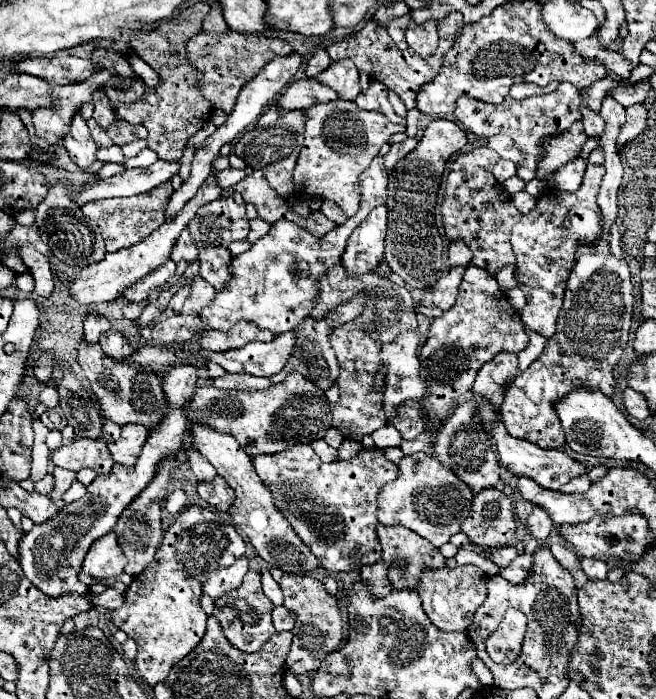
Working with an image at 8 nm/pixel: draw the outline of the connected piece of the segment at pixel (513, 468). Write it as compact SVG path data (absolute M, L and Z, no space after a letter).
M493 421L493 429L491 429L491 435L497 443L497 451L499 451L499 463L509 469L513 475L517 477L529 477L533 481L537 481L541 487L545 489L559 489L561 485L565 485L567 481L571 481L573 477L579 477L579 475L587 475L587 471L591 469L589 465L581 463L581 461L575 461L573 457L569 457L565 451L561 449L541 449L539 445L533 445L533 443L527 443L523 439L515 439L511 437L503 423L501 421Z

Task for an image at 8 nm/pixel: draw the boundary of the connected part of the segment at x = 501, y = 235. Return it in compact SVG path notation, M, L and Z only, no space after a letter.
M477 147L469 153L461 153L449 167L445 197L441 205L441 221L449 241L465 241L473 253L471 263L487 269L495 275L501 267L515 263L511 251L511 229L521 219L521 213L511 203L511 195L493 177L493 167L499 161L497 151L489 147Z

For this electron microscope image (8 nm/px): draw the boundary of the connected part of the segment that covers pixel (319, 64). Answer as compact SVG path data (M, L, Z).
M319 49L319 51L307 61L305 73L307 73L307 77L315 77L315 75L323 73L331 63L333 63L333 61L331 61L331 57L327 57L327 51L325 51L325 49Z

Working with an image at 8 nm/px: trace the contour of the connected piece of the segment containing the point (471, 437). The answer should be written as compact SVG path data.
M475 403L459 405L453 411L453 415L449 419L445 419L443 425L439 427L439 431L435 431L433 435L427 431L419 435L419 439L415 439L415 441L403 441L401 451L405 455L419 453L419 451L429 453L431 457L441 461L443 467L447 467L455 475L459 475L461 481L467 483L475 495L483 489L495 487L495 483L499 481L499 463L497 463L495 445L491 441L491 435L485 433L485 429L477 417Z

